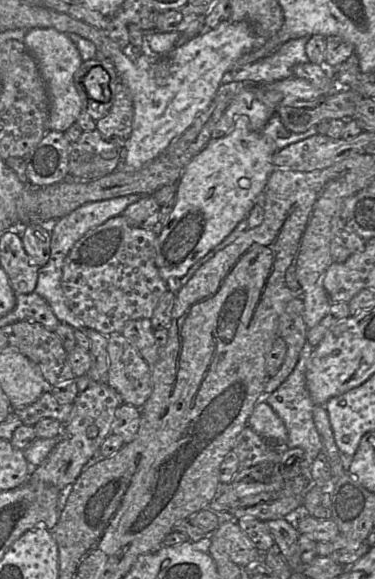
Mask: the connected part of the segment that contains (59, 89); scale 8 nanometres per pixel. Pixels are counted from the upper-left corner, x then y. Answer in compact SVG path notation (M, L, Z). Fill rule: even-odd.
M32 28L26 31L25 46L33 55L47 88L49 99L49 130L65 132L77 122L82 102L74 86L74 74L83 60L75 44L66 33L54 28Z

